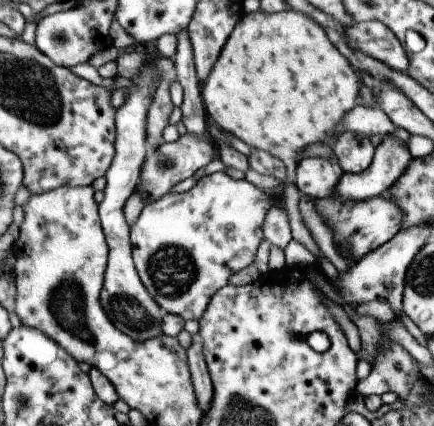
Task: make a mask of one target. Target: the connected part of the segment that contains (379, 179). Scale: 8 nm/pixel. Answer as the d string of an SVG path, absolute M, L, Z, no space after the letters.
M393 134L383 135L375 147L371 164L359 174L342 173L332 196L355 202L379 196L403 174L411 159L405 142Z

